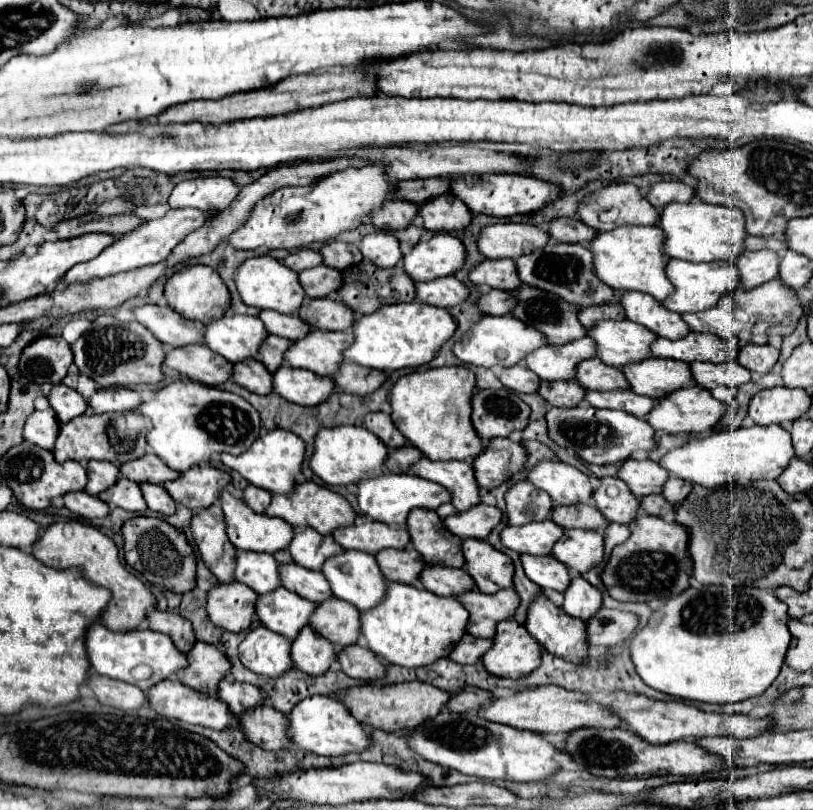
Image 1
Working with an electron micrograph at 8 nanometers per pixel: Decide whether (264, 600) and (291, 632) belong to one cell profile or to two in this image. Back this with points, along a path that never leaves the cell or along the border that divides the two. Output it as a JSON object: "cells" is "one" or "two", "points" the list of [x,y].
{"cells":"one","points":[[260,608],[272,618],[286,618]]}

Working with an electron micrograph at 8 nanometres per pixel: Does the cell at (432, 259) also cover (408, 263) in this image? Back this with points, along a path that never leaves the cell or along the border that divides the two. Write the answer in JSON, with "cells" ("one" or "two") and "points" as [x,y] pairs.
{"cells":"one","points":[[420,254]]}

